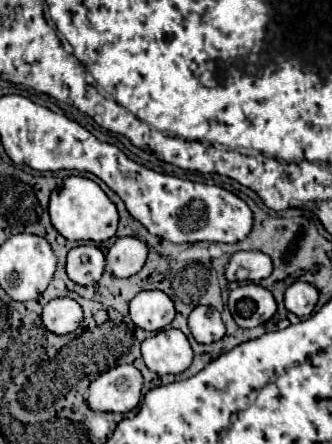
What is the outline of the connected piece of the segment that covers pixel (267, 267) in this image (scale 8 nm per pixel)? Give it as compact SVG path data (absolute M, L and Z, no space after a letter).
M238 251L230 257L226 265L226 279L230 283L260 281L272 273L272 259L260 251Z

